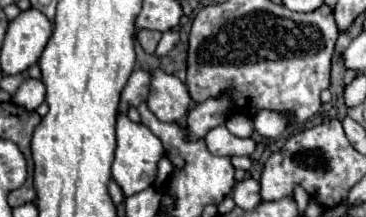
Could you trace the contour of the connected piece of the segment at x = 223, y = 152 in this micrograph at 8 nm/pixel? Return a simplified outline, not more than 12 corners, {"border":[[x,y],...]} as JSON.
{"border":[[216,126],[206,146],[216,156],[250,156],[252,138],[238,138]]}

